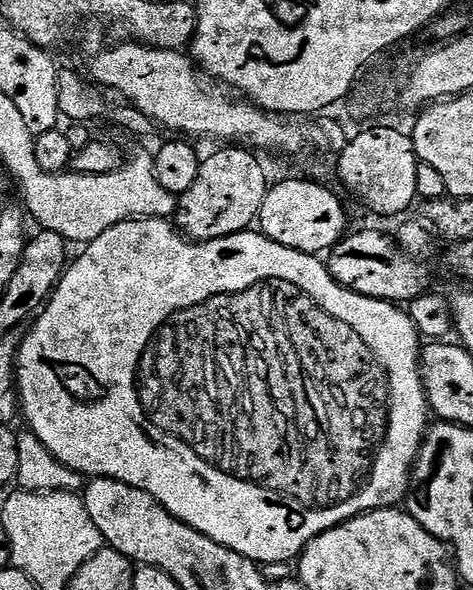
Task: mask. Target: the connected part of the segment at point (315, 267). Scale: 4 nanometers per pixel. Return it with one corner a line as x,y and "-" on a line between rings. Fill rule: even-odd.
134,218
127,222
115,224
103,236
84,247
85,250
77,259
68,263
67,269
57,283
57,289
49,295
43,309
36,315
32,323
33,331
24,339
20,339
17,348
17,384
16,392
19,399
19,410
27,421
28,429
43,443
64,466
74,470
76,474
83,474
90,479
114,478
123,484
131,484
143,492
147,492
160,506
167,508
171,516
175,516
183,524
195,528
203,536
215,540
221,546
239,552
239,556
250,558
258,564
284,562
292,563
305,549
305,545
315,540
323,532
335,528
341,522
356,518
358,514
368,514
370,510
388,510
404,503
405,494
409,491
409,475
413,472
413,463
417,461
417,453
421,451
421,442
427,433
431,422
429,401
423,388
421,379
421,348
423,339
417,333
415,324
410,320
408,313
400,305
387,302
383,298
368,298
362,294
341,286
334,280
328,265
318,255
304,254
298,250
287,248
266,234
260,232
242,232
216,238
210,242
190,240
182,235
180,229
172,221
163,218
-
317,302
325,302
325,310

